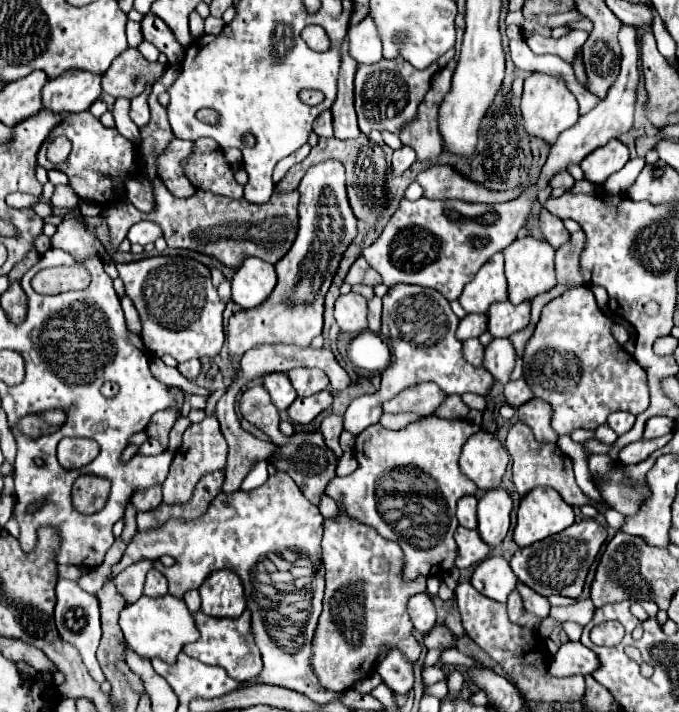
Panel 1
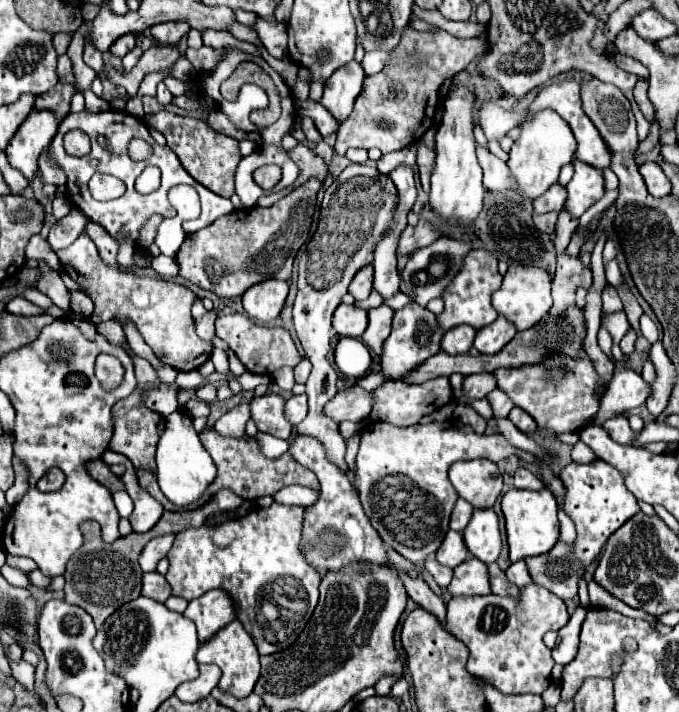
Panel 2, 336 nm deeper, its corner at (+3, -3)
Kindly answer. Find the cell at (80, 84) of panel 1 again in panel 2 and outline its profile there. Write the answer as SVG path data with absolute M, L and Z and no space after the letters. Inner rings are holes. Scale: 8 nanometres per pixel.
M48 110L32 112L12 136L12 142L6 146L6 156L12 168L20 170L28 182L38 174L38 156L46 148L58 130L56 116Z

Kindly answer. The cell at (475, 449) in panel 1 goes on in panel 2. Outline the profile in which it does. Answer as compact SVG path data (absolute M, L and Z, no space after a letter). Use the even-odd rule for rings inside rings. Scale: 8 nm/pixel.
M466 460L452 464L450 482L458 496L474 508L492 508L502 492L502 474L490 460Z

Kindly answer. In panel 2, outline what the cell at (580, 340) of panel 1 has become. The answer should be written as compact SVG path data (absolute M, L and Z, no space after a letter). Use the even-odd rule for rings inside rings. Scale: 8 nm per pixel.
M584 350L578 352L578 360L568 356L550 356L544 364L524 368L498 368L494 370L498 388L508 394L514 406L526 410L538 424L538 428L550 434L580 432L598 412L600 402L596 400L598 374L592 368L590 358Z

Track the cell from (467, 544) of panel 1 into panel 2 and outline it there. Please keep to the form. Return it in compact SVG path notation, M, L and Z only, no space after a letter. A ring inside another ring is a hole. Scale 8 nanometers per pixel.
M448 530L440 550L436 552L436 560L448 568L456 568L458 564L462 564L464 560L468 558L468 550L466 550L466 544L462 540L462 534L460 532L454 532L454 530Z

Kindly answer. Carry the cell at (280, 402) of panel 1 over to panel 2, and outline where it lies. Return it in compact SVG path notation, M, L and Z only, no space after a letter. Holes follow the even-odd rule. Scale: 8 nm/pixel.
M304 394L292 396L292 398L286 400L286 418L288 418L288 422L298 424L300 420L306 418L306 412L308 412L308 404L306 404Z

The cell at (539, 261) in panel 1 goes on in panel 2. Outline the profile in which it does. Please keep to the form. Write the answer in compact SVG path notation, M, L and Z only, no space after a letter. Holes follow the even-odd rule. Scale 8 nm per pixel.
M514 264L504 274L504 282L502 282L500 290L496 290L492 294L492 306L496 308L498 314L506 316L516 326L518 332L520 330L528 330L536 322L540 322L540 318L552 308L550 284L552 284L552 276L546 270L536 268L536 266Z

